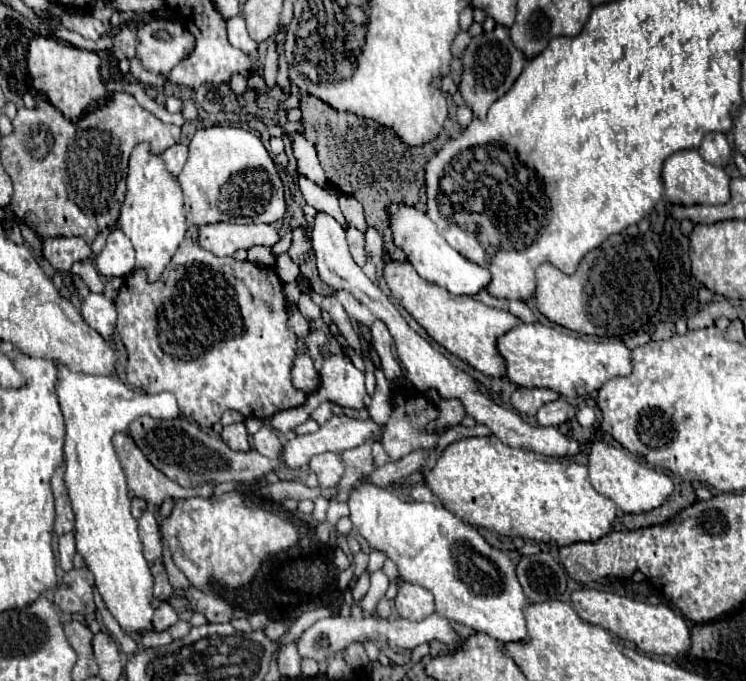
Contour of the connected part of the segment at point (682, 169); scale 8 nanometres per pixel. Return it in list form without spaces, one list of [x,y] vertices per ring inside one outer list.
[[[680,150],[664,160],[662,168],[664,196],[672,204],[690,206],[690,204],[726,204],[730,200],[730,178],[724,168],[708,164],[698,150]]]

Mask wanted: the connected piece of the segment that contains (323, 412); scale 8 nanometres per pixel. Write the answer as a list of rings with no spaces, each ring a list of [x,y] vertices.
[[[326,400],[326,402],[322,402],[310,416],[312,416],[318,424],[324,424],[324,422],[328,422],[328,418],[332,418],[332,406],[334,406],[334,402]]]

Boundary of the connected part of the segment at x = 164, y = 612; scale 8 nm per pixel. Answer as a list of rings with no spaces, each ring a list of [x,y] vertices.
[[[162,602],[162,606],[158,606],[152,616],[152,630],[162,632],[162,630],[168,630],[176,622],[178,622],[178,616],[176,616],[174,608],[168,602]]]

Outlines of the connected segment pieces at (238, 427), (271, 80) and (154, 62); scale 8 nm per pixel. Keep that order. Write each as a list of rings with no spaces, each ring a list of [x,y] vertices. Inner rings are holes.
[[[236,422],[236,424],[224,426],[224,430],[222,430],[222,440],[224,440],[232,450],[250,450],[248,430],[246,430],[244,422]]]
[[[270,40],[270,46],[266,50],[266,60],[264,60],[264,80],[268,86],[276,84],[276,72],[278,72],[278,46],[274,40]]]
[[[154,20],[136,30],[136,56],[144,68],[168,76],[168,72],[194,50],[194,38],[184,24],[172,20]]]

